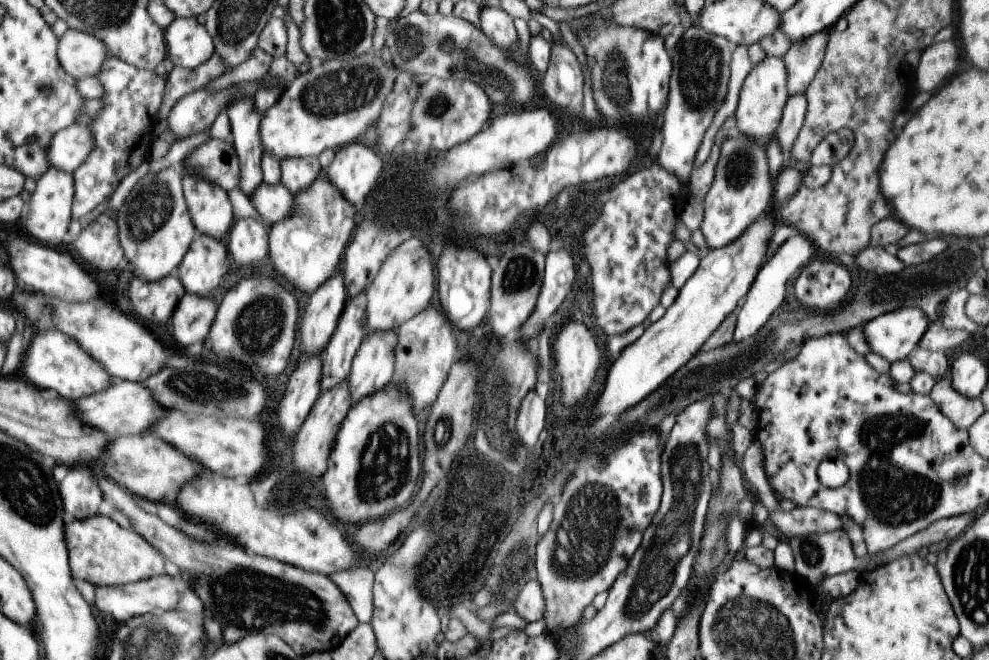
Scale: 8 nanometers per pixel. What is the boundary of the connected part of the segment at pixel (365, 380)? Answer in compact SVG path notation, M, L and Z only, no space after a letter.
M395 330L365 334L346 377L352 404L390 382L395 347Z

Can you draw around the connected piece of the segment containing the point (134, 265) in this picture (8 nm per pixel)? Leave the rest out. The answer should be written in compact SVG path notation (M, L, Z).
M176 166L144 174L125 196L115 217L118 241L129 264L128 268L131 269L131 275L141 277L143 281L159 281L164 276L175 273L196 232L184 201L182 176Z

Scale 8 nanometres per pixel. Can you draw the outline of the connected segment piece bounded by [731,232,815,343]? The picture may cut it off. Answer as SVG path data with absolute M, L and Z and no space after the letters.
M795 232L760 266L746 292L741 309L736 312L731 342L738 343L755 334L758 328L761 328L761 325L768 320L773 310L781 304L787 282L793 278L793 274L797 274L800 268L809 262L811 254L815 254L813 248L815 248L814 244L803 233Z

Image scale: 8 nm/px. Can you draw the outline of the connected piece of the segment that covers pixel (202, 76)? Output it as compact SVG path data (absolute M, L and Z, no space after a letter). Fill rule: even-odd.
M215 51L195 68L173 67L164 80L165 88L158 108L158 119L166 118L171 107L182 96L201 88L201 85L214 75L228 73L231 69Z

